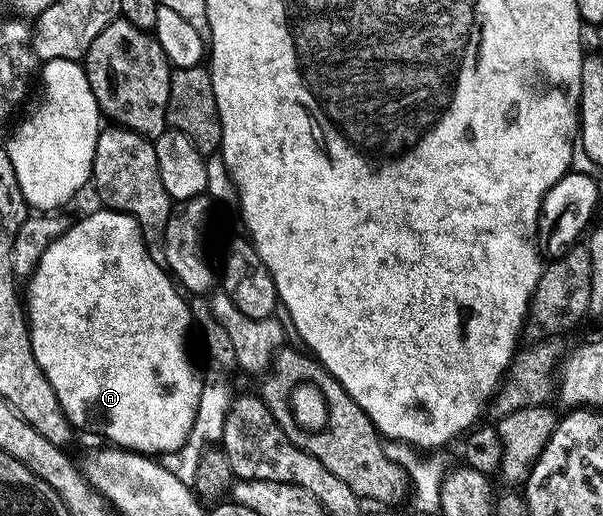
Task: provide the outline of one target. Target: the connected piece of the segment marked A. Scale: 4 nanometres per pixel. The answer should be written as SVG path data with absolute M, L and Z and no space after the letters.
M98 210L92 215L85 216L84 219L76 218L66 233L52 239L36 271L29 278L25 314L29 320L33 357L37 357L37 365L41 365L45 377L49 377L49 385L53 385L53 393L57 393L57 401L61 401L61 409L67 415L72 428L79 430L80 427L81 430L92 431L95 435L104 435L108 444L120 449L161 457L168 451L178 450L187 441L201 399L204 380L195 372L195 367L191 364L191 355L187 352L187 330L189 333L193 327L191 308L184 292L177 286L176 280L149 257L142 229L137 220L125 212Z

